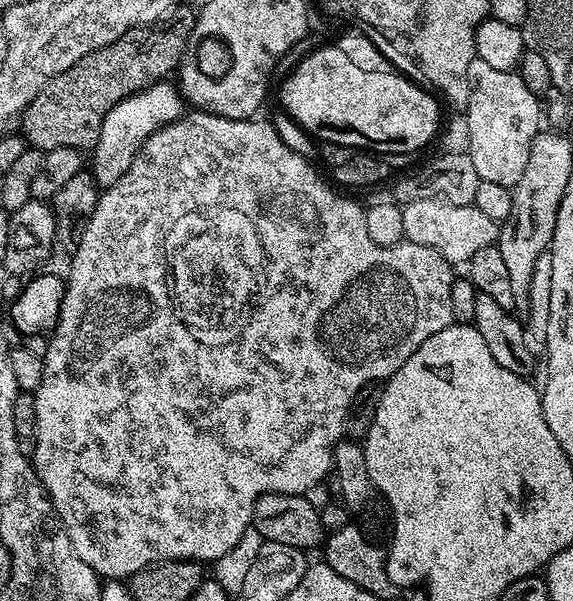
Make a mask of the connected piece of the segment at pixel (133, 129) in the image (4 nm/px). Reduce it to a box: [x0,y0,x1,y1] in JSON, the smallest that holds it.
[90,80,186,188]

